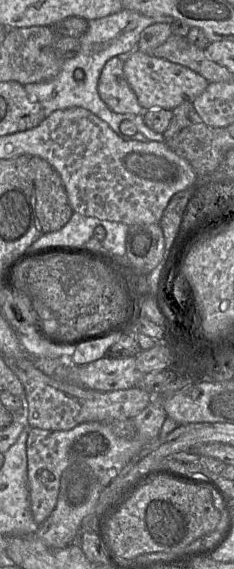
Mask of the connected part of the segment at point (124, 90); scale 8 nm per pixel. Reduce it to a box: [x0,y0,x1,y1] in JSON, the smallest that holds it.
[98,54,145,117]

